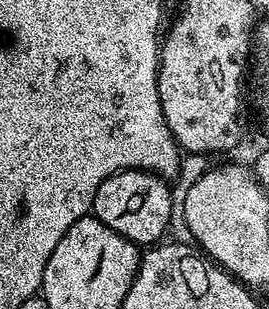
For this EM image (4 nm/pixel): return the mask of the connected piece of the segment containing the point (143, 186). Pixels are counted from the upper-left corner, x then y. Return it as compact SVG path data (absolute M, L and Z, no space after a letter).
M121 170L118 174L108 176L108 180L96 188L93 217L108 224L108 228L120 232L120 236L129 242L142 248L149 247L161 239L158 237L165 230L171 229L171 218L176 213L176 198L174 200L166 186L169 186L167 179L151 174L148 170Z

